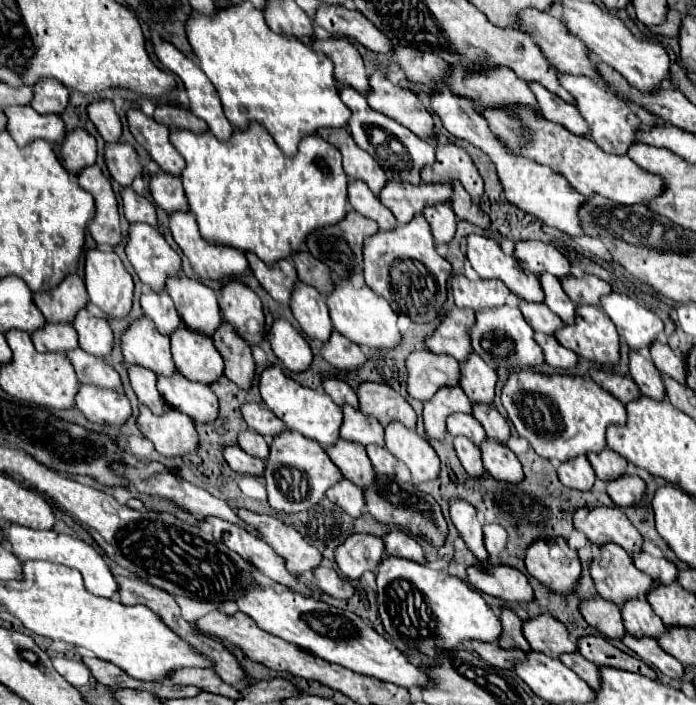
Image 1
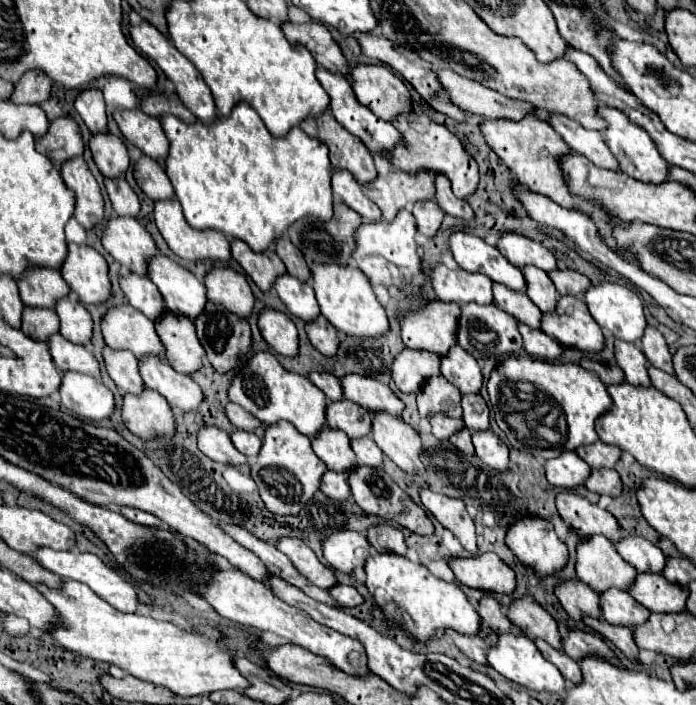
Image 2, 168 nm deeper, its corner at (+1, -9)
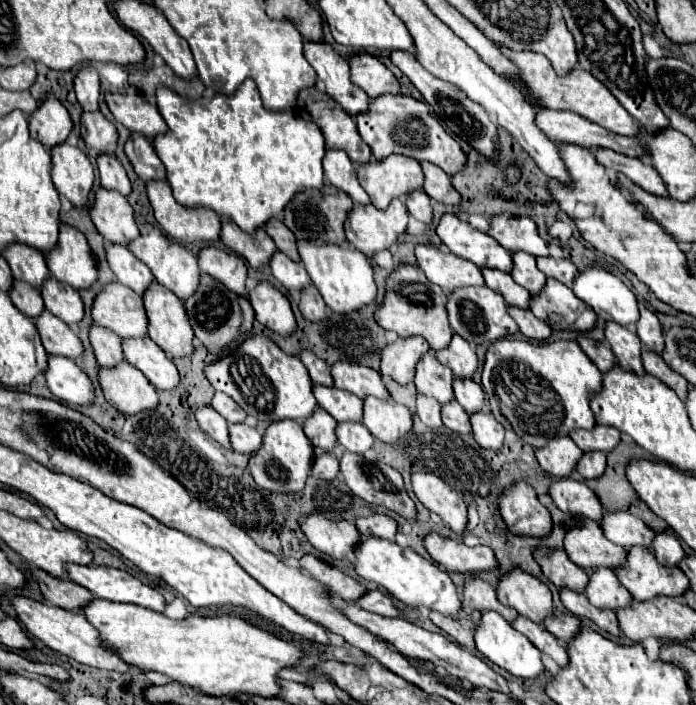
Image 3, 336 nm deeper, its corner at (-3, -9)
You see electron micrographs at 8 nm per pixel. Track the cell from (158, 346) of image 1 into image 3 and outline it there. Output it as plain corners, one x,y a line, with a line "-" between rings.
120,282
108,284
94,300
92,318
96,324
122,338
148,336
148,318
142,298

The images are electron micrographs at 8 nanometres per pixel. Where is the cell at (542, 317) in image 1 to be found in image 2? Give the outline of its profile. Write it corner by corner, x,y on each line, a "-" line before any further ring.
494,284
494,302
498,308
528,324
530,328
540,328
542,312
538,310
538,306
534,306
534,302
530,302
526,292
516,292
502,284

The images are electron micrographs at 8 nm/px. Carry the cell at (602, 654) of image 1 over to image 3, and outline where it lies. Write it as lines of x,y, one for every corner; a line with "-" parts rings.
556,612
552,618
546,620
544,626
546,626
548,632
552,632
558,640
562,640
564,644
568,644
568,642
580,632
582,622
580,622
576,616
572,616
572,614
560,614
560,612

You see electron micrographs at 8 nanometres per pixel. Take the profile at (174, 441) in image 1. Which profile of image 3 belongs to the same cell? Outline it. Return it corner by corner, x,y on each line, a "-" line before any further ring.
128,362
116,366
114,370
100,368
100,384
106,400
126,416
158,408
156,388

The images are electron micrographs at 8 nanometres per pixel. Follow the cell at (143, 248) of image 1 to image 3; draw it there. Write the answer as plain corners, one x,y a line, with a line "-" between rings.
100,188
90,208
90,216
104,242
130,246
130,242
140,236
138,224
134,220
134,210
118,192

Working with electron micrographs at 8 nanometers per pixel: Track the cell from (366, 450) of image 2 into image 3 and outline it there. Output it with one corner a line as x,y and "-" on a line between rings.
354,422
338,424
336,434
338,434
338,442
354,454
364,454
374,446
374,436
366,430
364,424
354,424

